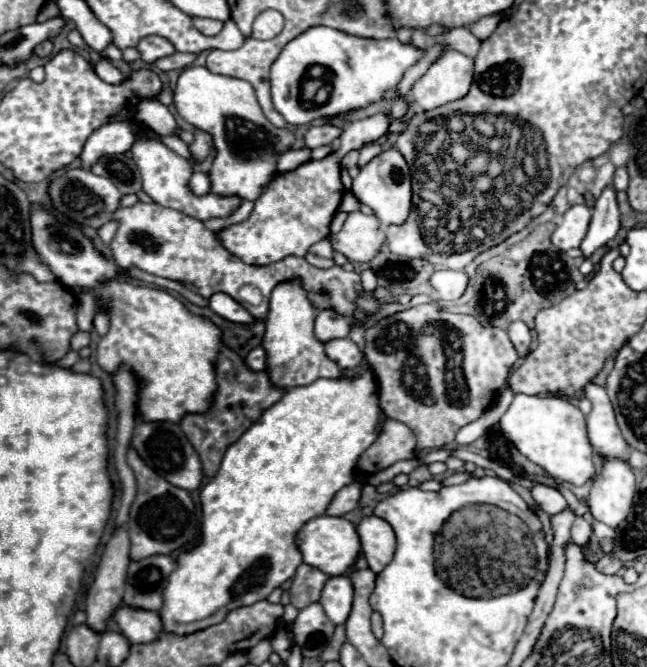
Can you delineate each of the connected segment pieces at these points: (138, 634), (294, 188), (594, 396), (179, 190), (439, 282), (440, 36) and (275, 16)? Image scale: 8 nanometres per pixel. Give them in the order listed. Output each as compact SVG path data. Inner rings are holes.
M120 605L112 619L118 623L120 631L128 637L130 643L148 643L160 635L160 615L156 611L144 611L130 605Z
M384 115L348 123L340 137L338 151L332 151L318 161L306 161L294 171L274 175L274 179L264 187L262 195L254 201L250 217L216 233L220 245L248 265L270 265L288 255L304 257L314 243L330 235L330 223L344 197L344 185L340 179L344 155L350 151L360 151L364 145L378 141L386 131L388 121Z
M590 381L582 389L582 395L592 403L592 411L588 415L588 439L592 447L600 455L628 459L628 443L624 443L624 437L620 435L616 415L606 389Z
M138 137L138 141L132 145L132 157L142 175L142 191L146 195L150 195L154 203L158 203L162 207L170 207L170 209L182 211L186 215L192 215L192 217L204 221L210 217L226 217L240 205L240 199L236 199L236 197L216 199L216 195L212 195L212 193L202 195L202 197L192 195L192 191L188 189L188 179L192 175L192 163L188 159L176 155L174 151L170 151L168 147L164 147L158 141L150 141L148 137Z
M450 269L436 271L430 277L430 285L438 291L440 299L454 301L464 293L464 289L468 285L468 275L464 271L450 271Z
M430 27L428 35L434 37L438 43L446 43L452 49L464 53L466 57L476 57L480 51L480 41L466 29L466 27L456 27L452 31L444 31L440 27Z
M269 12L258 15L252 27L252 35L256 39L269 40L282 30L283 16L278 12Z

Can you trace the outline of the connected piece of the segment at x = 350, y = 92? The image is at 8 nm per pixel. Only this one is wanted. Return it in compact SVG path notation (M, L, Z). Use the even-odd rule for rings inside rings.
M312 27L292 39L272 65L272 101L276 111L292 125L362 109L374 101L396 97L394 89L404 71L422 55L422 51L402 45L398 39L356 39L330 27Z

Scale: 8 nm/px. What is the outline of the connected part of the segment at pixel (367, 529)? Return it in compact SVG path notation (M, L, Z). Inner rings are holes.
M366 517L358 525L358 535L368 567L374 573L380 573L394 557L396 537L392 527L380 517Z

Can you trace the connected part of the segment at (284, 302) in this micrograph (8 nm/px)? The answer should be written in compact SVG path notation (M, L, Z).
M292 281L292 283L280 283L270 297L270 311L266 317L266 331L262 337L262 347L266 351L266 373L270 375L270 383L274 387L280 389L292 389L298 385L308 385L316 379L342 379L344 373L342 369L332 363L332 359L328 359L324 345L314 337L314 317L316 311L312 311L312 305L308 303L308 299L304 299L304 291L300 291L300 283Z

